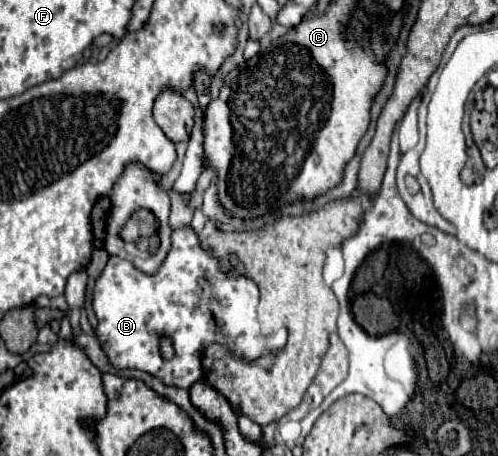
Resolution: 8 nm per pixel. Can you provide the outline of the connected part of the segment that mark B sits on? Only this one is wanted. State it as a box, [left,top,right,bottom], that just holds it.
[93,227,285,387]

